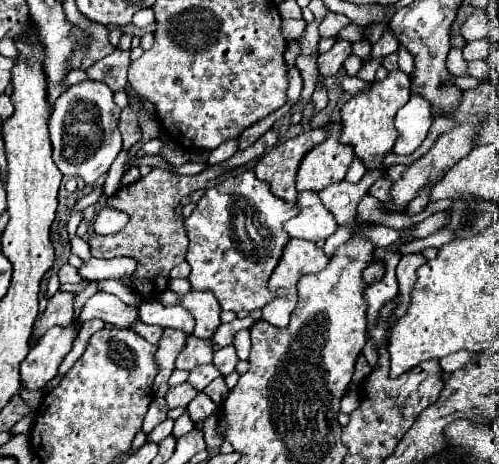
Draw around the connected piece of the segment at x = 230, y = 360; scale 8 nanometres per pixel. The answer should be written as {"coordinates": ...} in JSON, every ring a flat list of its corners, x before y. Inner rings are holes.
{"coordinates":[[233,345,223,347,223,349,219,349,219,351,213,355,213,365,215,365,223,375,233,373,237,363,239,363,239,357,237,357,237,353,235,353,235,347,233,347]]}

